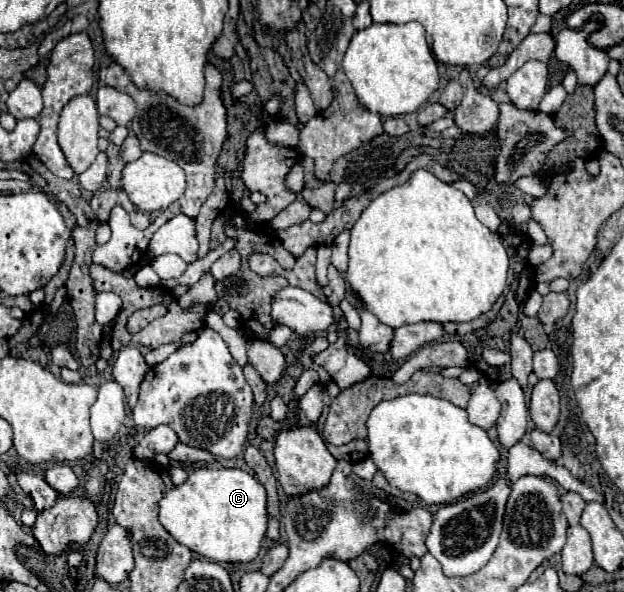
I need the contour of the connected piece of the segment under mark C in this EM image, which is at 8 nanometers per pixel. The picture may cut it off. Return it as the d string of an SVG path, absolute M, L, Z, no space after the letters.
M199 468L181 486L165 492L159 504L161 526L191 552L213 562L251 562L267 530L265 488L239 468Z

